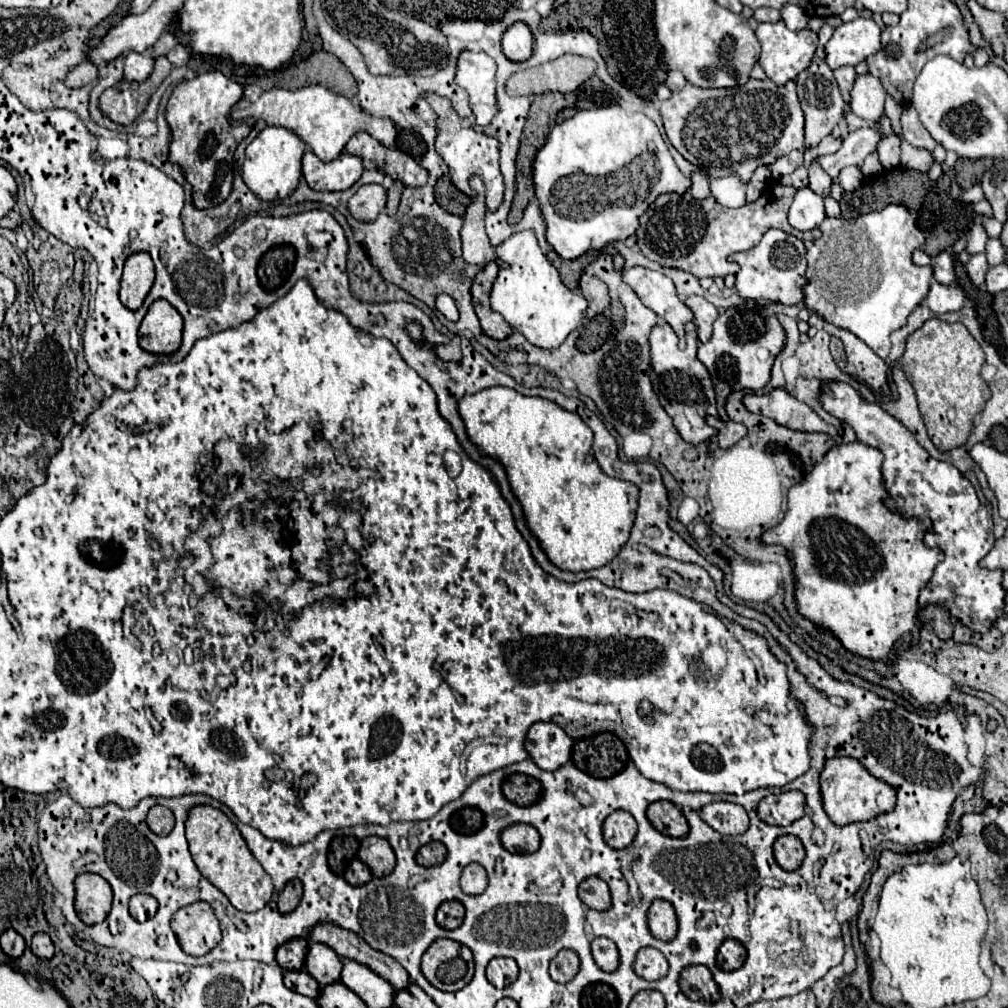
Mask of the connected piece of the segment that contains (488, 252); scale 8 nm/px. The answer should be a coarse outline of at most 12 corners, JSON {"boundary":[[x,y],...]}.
{"boundary":[[485,194],[465,210],[463,260],[479,268],[497,260],[483,224]]}

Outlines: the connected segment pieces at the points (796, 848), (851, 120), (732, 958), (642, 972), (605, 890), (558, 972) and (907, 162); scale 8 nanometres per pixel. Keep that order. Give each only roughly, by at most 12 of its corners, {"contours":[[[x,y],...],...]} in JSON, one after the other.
{"contours":[[[781,836],[773,846],[783,870],[795,870],[805,858],[797,836]],[[853,112],[845,114],[845,132],[857,128],[877,128],[873,120],[859,118]],[[725,940],[717,952],[721,970],[737,970],[747,958],[741,942]],[[657,948],[637,952],[633,970],[645,980],[665,976],[667,962]],[[589,876],[579,884],[579,900],[605,910],[609,886]],[[561,950],[549,966],[555,982],[569,982],[579,970],[573,950]],[[901,134],[901,166],[927,172],[933,152],[911,146]]]}

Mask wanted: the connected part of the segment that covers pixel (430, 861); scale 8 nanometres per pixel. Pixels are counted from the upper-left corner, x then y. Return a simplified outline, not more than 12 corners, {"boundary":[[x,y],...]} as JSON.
{"boundary":[[441,842],[419,848],[415,860],[421,866],[437,866],[447,850]]}

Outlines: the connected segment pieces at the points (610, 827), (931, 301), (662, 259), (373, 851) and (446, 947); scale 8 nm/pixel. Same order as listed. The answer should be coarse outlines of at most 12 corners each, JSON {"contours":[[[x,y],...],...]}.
{"contours":[[[615,810],[603,824],[611,848],[625,848],[637,834],[635,818]],[[931,282],[925,304],[935,314],[959,310],[967,296],[961,288]],[[775,180],[735,210],[713,196],[663,194],[639,218],[637,246],[697,278],[740,268],[727,256],[787,222],[795,188]],[[379,836],[363,838],[357,858],[377,878],[395,866],[391,844]],[[435,940],[421,958],[439,990],[473,978],[473,956],[455,940]]]}

